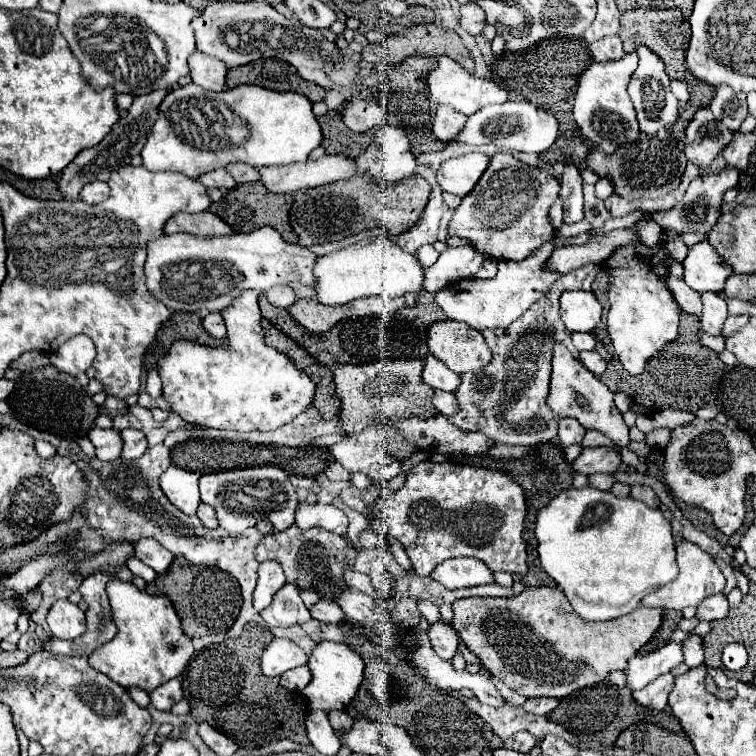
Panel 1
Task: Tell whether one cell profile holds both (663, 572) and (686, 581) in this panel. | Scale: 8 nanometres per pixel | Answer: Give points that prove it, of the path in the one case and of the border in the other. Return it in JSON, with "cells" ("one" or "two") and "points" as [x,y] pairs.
{"cells":"two","points":[[641,605],[645,596],[656,592],[661,586],[672,582],[679,575],[680,568],[676,559],[676,546]]}

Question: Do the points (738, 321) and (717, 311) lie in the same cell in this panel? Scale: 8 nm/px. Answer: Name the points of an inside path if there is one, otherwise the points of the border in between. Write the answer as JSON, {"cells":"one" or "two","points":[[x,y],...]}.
{"cells":"two","points":[[722,336],[722,329],[724,328],[725,322],[727,321],[727,318],[730,315]]}

